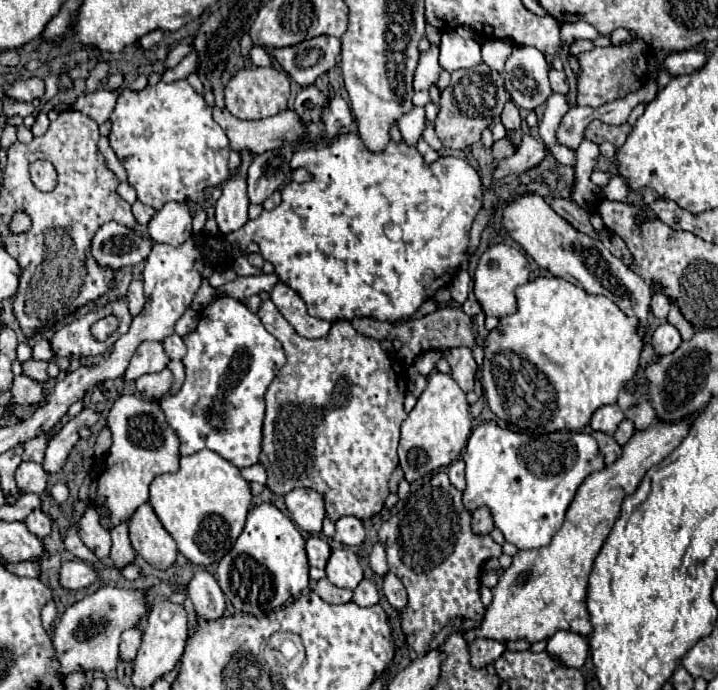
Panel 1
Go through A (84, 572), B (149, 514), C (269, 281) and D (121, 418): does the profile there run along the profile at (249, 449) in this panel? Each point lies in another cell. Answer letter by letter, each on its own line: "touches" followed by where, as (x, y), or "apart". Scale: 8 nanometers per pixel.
A: apart
B: apart
C: touches (230, 297)
D: touches (170, 427)

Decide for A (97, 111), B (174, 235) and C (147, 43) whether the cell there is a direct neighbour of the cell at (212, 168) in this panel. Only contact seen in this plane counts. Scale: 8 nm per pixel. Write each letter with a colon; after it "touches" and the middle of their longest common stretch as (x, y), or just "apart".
A: touches (114, 108)
B: touches (176, 201)
C: apart

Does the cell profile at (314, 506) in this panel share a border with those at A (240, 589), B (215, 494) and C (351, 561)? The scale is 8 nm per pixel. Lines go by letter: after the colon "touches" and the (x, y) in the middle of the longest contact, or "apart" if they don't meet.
A: touches (294, 522)
B: apart
C: apart

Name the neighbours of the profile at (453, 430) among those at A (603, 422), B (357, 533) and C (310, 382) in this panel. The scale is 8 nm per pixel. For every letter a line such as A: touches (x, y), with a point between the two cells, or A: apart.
A: apart
B: apart
C: touches (399, 439)

